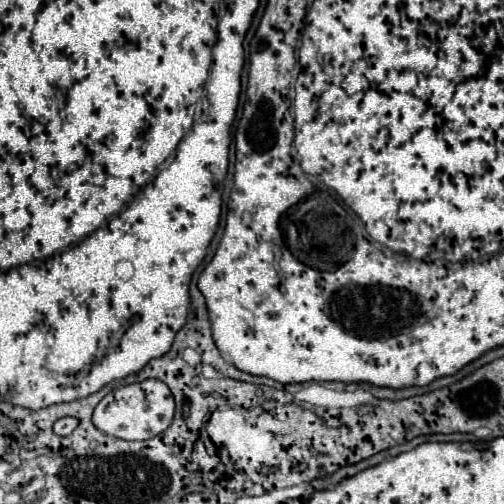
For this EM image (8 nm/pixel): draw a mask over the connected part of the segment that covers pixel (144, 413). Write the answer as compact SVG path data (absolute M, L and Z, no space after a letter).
M147 378L143 382L135 382L135 384L111 390L95 406L91 422L101 432L121 440L149 440L161 434L165 428L169 428L169 424L173 422L173 414L175 414L175 400L169 386L161 380Z

